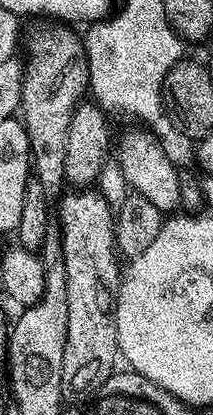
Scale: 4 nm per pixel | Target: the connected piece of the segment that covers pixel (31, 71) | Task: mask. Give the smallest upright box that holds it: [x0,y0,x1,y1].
[21,26,89,197]

